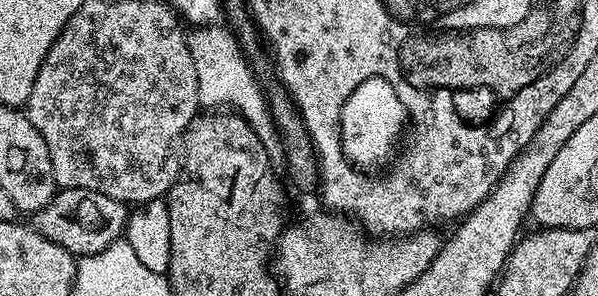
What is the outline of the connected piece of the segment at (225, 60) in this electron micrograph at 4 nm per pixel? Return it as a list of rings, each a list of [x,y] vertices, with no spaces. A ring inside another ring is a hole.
[[[197,26],[192,31],[188,33],[187,39],[191,62],[195,62],[195,82],[199,86],[198,105],[205,110],[232,110],[241,116],[261,139],[261,145],[264,146],[270,161],[280,161],[283,144],[269,115],[267,98],[261,94],[261,88],[241,53],[243,50],[236,35],[225,26]]]

